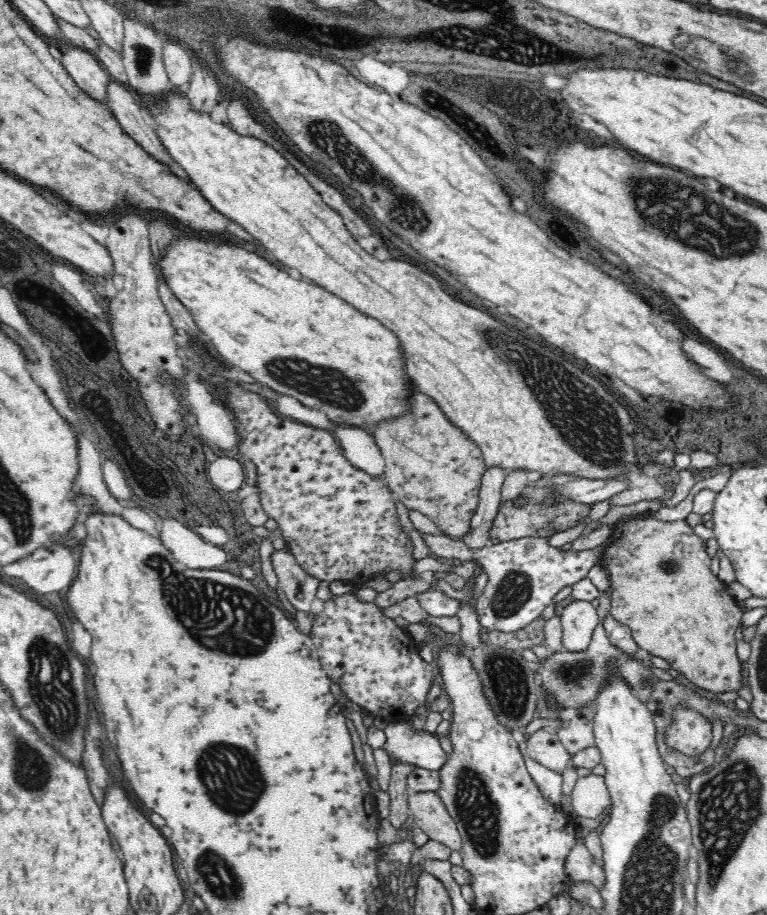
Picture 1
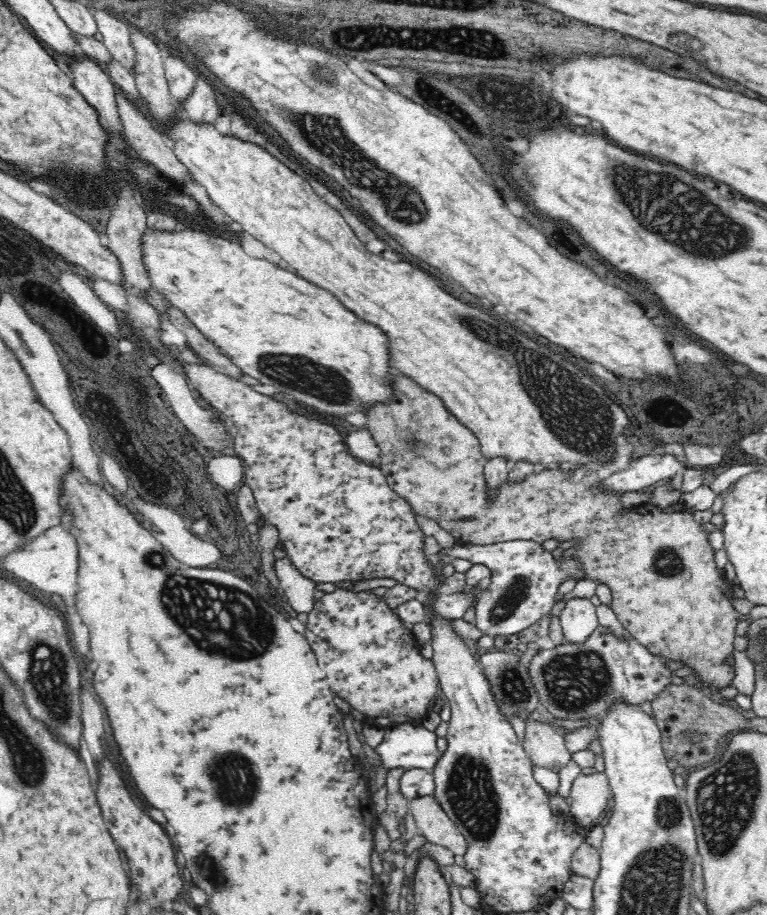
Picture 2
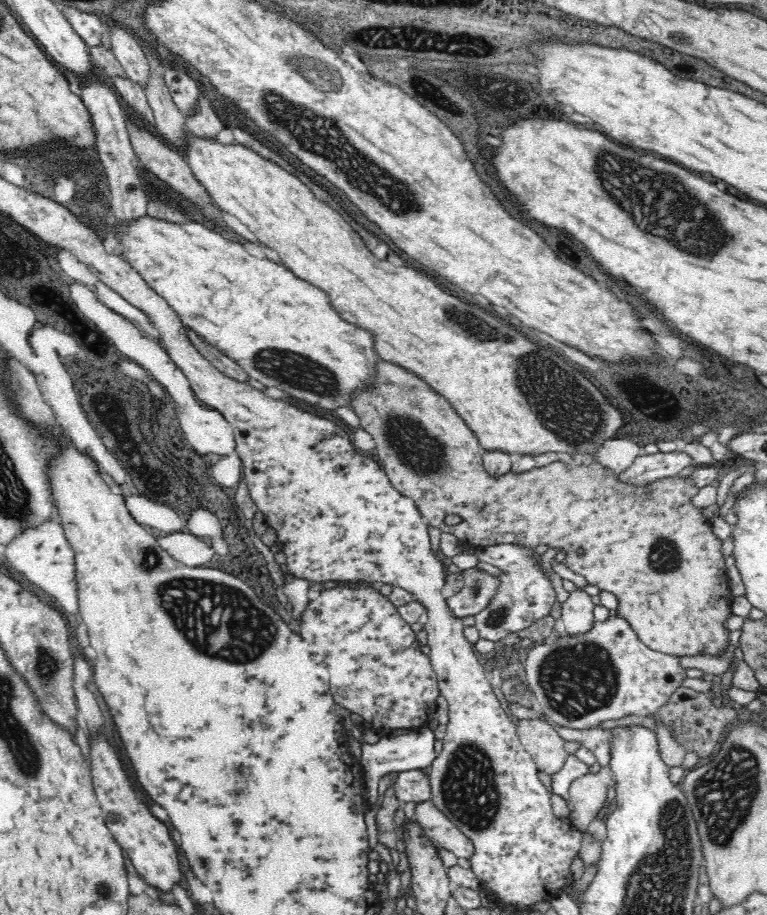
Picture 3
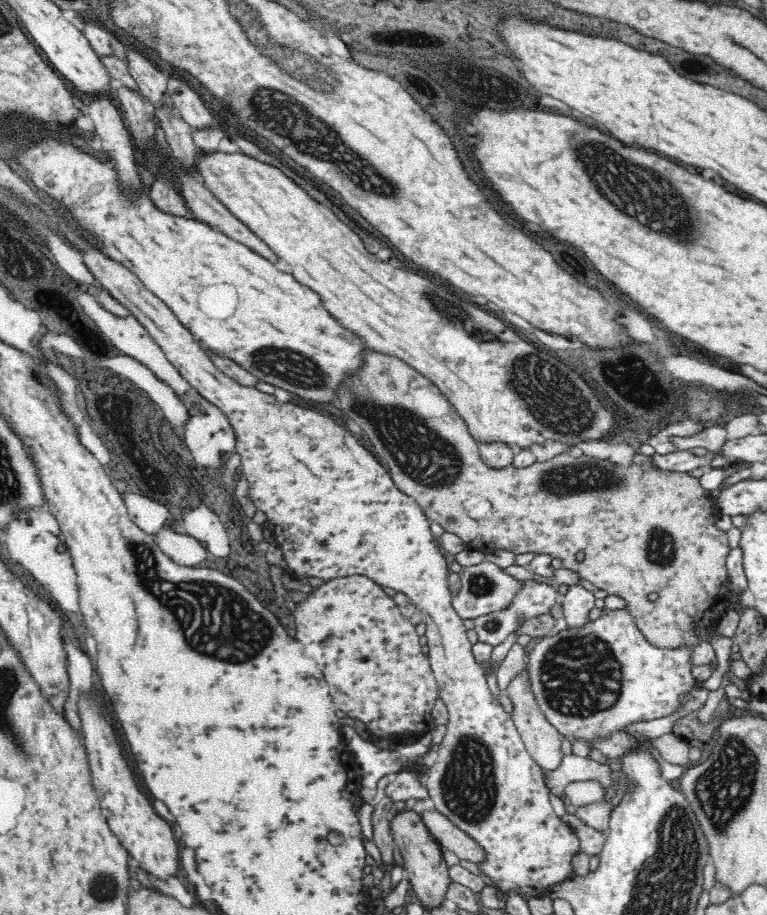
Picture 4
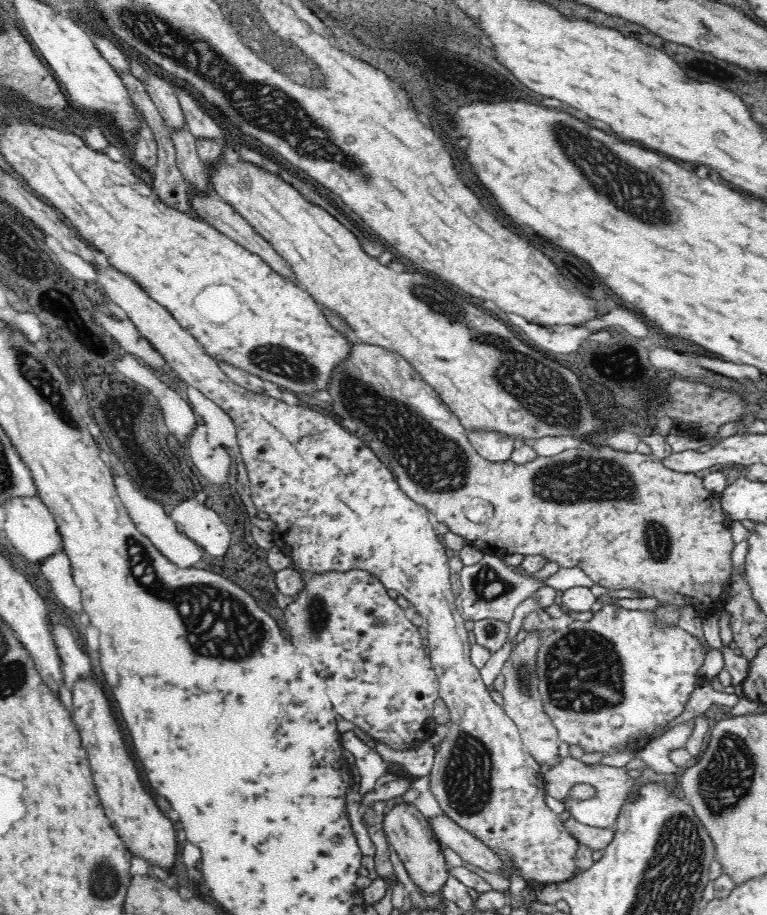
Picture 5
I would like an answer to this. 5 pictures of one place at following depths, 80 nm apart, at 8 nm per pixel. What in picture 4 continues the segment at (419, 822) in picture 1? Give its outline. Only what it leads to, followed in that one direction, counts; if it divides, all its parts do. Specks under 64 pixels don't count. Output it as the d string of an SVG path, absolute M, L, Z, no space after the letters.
M438 810L424 811L421 817L430 830L432 837L442 846L442 849L452 851L459 859L473 862L476 865L488 861L484 848L466 832L458 829Z

